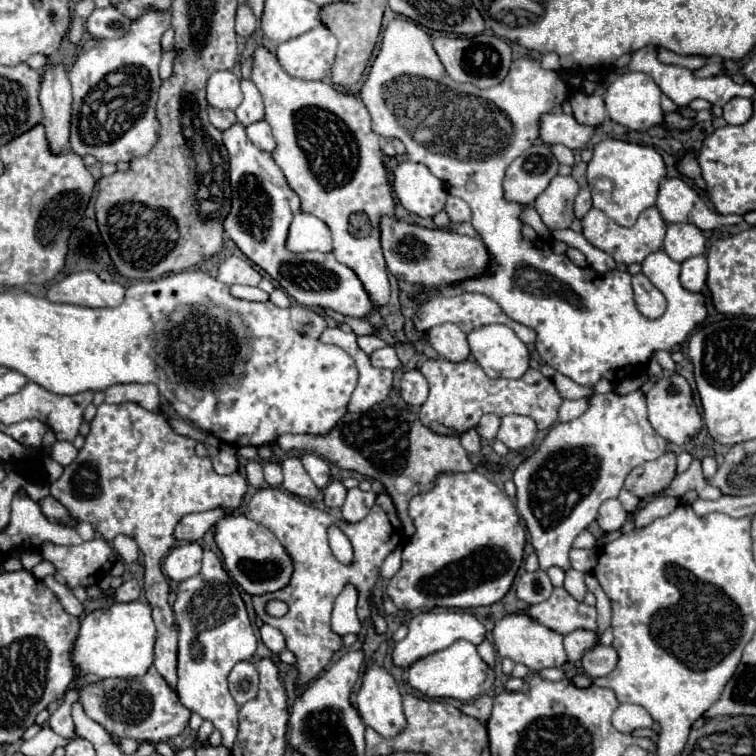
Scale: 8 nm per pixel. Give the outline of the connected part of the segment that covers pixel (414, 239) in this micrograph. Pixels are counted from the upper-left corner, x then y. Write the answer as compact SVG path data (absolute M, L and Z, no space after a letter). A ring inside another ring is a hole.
M396 216L380 218L380 244L386 260L386 268L398 278L422 286L448 286L462 282L464 278L476 278L488 270L488 250L480 238L460 236L452 230L424 228L398 220Z

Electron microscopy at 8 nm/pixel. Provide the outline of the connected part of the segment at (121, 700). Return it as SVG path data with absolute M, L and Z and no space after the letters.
M152 666L142 678L106 678L94 684L86 684L78 692L78 702L84 712L98 722L112 738L132 738L144 742L166 742L178 736L190 718L190 710L184 708L170 686L160 678Z

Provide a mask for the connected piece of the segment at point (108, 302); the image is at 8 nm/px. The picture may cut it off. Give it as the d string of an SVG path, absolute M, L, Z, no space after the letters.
M76 272L56 282L48 290L50 302L66 302L88 308L118 306L124 300L124 286L118 282L102 282L96 272Z

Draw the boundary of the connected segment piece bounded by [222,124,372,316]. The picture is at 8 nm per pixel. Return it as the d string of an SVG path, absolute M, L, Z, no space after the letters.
M234 124L222 134L224 146L230 156L230 182L232 182L232 212L224 220L226 234L234 244L262 270L266 270L298 304L308 308L332 308L346 316L364 316L372 310L372 302L356 278L356 274L340 264L332 254L306 252L292 254L286 248L292 210L288 200L292 190L270 154L256 148L242 124Z

